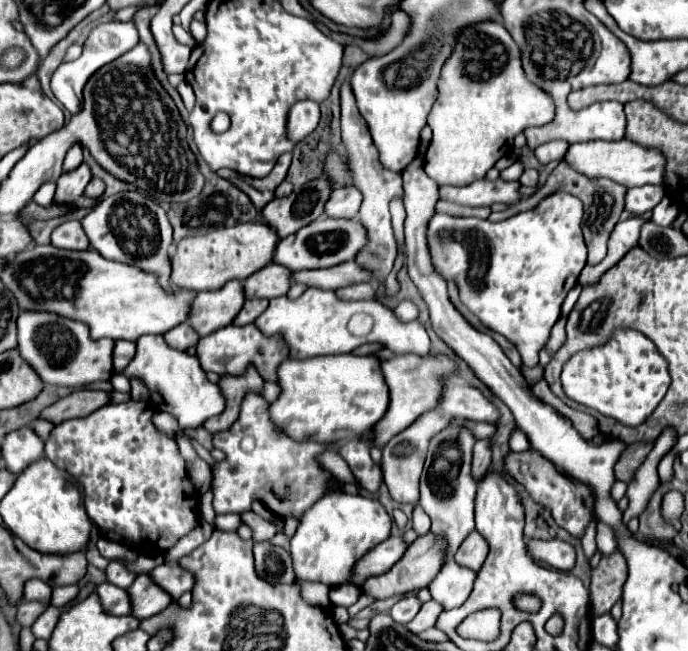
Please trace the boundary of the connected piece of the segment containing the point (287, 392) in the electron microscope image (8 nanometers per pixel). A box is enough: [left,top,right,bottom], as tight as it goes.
[270,355,390,443]

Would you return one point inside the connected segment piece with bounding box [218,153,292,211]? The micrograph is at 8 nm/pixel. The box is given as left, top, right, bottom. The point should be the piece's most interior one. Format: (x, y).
(261, 191)

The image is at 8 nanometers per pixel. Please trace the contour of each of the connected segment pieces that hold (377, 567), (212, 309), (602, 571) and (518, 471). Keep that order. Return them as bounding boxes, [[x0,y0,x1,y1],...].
[[352,537,408,585],[188,279,244,337],[590,553,627,615],[506,451,590,537]]

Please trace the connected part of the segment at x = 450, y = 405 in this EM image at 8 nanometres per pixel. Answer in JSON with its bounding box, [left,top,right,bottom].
[440,379,500,423]

